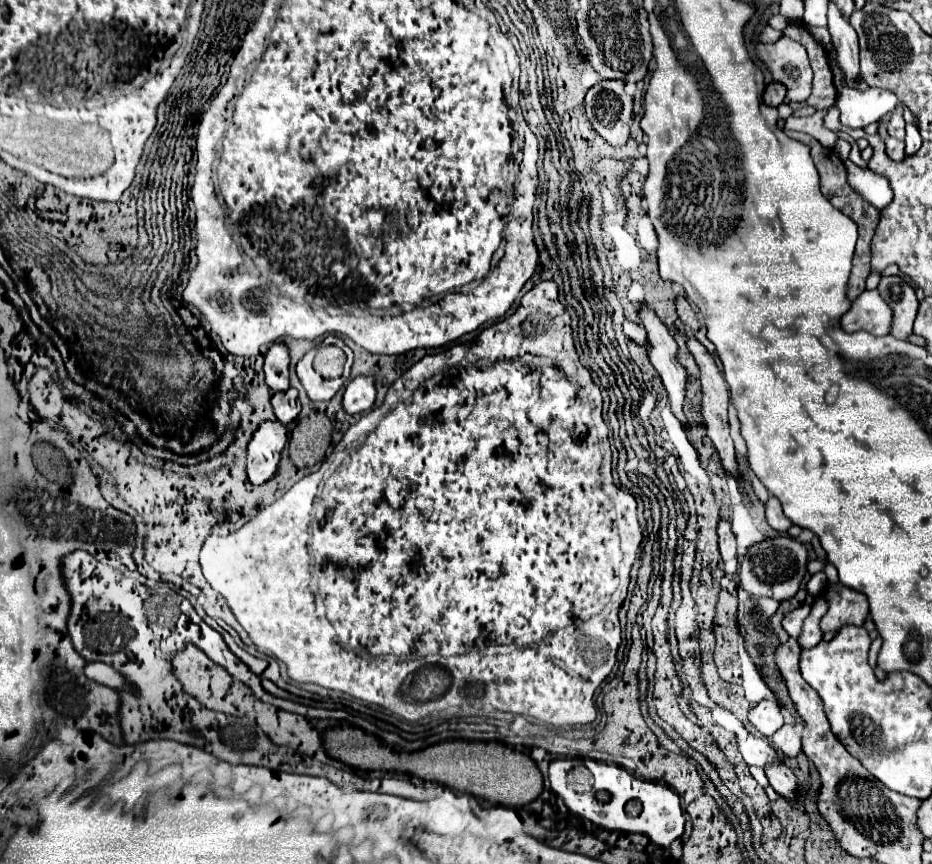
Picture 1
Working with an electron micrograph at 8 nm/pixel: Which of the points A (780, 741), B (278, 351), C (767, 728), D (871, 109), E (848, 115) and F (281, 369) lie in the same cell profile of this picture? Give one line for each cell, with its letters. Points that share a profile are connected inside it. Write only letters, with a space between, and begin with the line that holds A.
A
B F
C
D E

